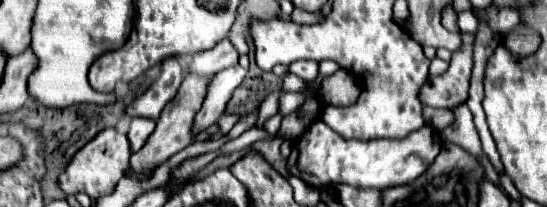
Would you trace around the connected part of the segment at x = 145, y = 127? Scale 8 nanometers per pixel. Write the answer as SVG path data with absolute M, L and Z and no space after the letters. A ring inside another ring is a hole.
M132 118L130 122L130 130L128 130L128 140L132 146L132 152L140 150L142 144L146 142L146 138L152 134L156 122L150 118Z

